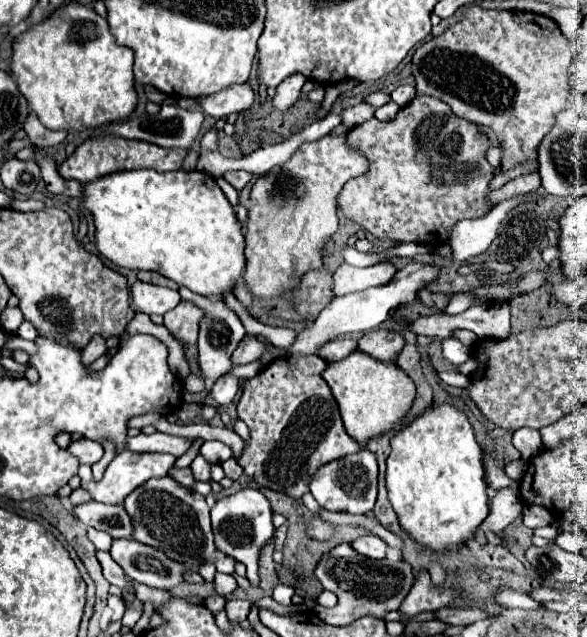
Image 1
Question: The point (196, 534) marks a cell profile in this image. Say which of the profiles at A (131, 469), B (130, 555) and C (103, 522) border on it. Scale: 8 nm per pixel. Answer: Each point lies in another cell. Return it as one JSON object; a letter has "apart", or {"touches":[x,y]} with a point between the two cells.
{"A":{"touches":[142,484]},"B":{"touches":[161,550]},"C":{"touches":[130,517]}}

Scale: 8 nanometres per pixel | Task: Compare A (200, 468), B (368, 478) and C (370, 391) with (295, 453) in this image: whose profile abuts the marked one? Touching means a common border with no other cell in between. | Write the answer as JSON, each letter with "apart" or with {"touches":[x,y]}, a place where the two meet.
{"A":"apart","B":{"touches":[328,462]},"C":{"touches":[338,408]}}

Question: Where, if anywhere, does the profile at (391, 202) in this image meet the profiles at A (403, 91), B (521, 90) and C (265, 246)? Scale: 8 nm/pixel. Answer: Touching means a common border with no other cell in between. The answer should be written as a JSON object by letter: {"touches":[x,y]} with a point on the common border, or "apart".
{"A":{"touches":[410,102]},"B":{"touches":[453,111]},"C":{"touches":[354,176]}}

